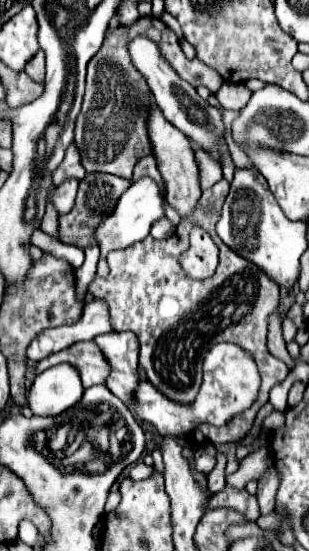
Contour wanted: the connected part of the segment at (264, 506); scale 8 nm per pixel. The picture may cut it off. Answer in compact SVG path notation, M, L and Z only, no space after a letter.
M271 466L269 472L259 480L259 488L257 488L257 482L249 482L245 486L245 490L249 494L255 494L257 492L257 500L259 500L259 506L261 506L261 514L269 514L273 512L275 508L275 496L277 496L277 486L279 486L279 474L277 474L277 468Z

